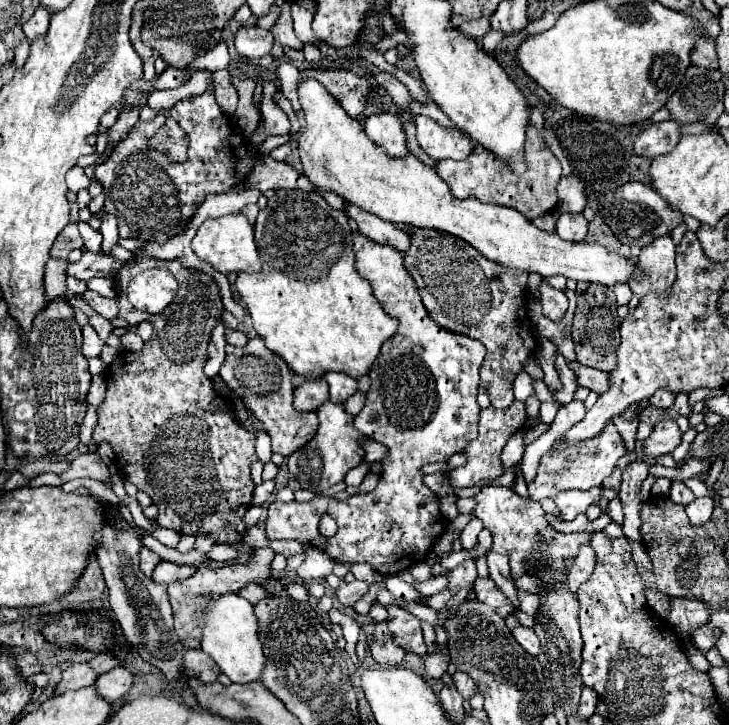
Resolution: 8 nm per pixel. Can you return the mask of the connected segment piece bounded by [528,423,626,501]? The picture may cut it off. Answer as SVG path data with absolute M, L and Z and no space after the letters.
M608 423L608 427L594 439L590 441L582 441L578 445L572 445L572 447L566 447L566 449L560 449L556 453L546 453L540 461L540 467L538 467L538 475L536 479L528 485L528 493L530 493L530 499L534 501L542 501L544 497L548 499L554 499L558 491L566 491L566 489L580 489L580 491L586 491L586 485L588 485L588 479L594 483L594 485L602 485L602 481L606 477L612 475L618 459L626 453L624 449L624 443L614 427L614 423Z

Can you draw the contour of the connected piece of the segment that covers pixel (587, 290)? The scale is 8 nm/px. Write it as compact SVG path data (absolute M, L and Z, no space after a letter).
M578 283L576 287L578 307L574 313L572 341L576 345L578 363L600 371L612 371L616 367L616 347L620 345L620 317L616 315L616 297L612 287L598 283Z

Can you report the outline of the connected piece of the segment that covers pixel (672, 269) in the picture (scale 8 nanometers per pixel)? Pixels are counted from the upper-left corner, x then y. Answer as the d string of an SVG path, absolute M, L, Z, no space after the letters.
M670 235L660 237L652 245L644 247L638 255L640 271L644 273L644 279L630 281L632 293L638 297L644 297L648 293L664 293L672 287L676 279L676 265L674 265L674 243Z

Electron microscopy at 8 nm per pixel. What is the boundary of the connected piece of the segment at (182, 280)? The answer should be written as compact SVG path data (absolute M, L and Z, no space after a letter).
M180 259L162 261L160 267L168 267L178 279L178 293L166 311L152 315L136 311L126 301L126 287L134 275L132 267L126 267L118 275L118 297L120 313L129 325L142 321L154 323L154 335L140 351L122 351L112 363L112 375L106 379L106 395L98 409L98 425L94 429L94 443L110 443L116 463L124 477L134 483L140 491L152 497L158 507L156 523L166 529L174 529L182 535L210 533L216 543L236 543L244 537L242 517L252 501L254 481L250 477L250 465L258 459L254 451L254 435L236 423L234 415L228 413L230 401L218 397L212 389L212 381L202 373L206 361L206 347L210 343L212 329L220 323L224 305L220 299L218 285L212 277L198 273L198 269L182 267Z

